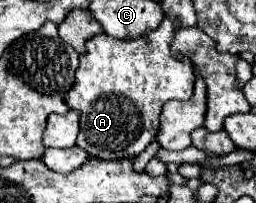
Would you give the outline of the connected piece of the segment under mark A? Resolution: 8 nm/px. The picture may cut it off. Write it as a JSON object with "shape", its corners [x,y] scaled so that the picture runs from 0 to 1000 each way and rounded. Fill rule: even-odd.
{"shape":[[[645,84],[613,153],[551,192],[473,202],[402,163],[340,202],[340,261],[309,281],[309,340],[262,458],[262,507],[277,537],[316,547],[301,714],[348,744],[348,764],[418,793],[543,764],[613,675],[629,527],[668,488],[746,488],[754,330],[738,291],[691,291],[668,251],[691,143],[691,113]]]}

